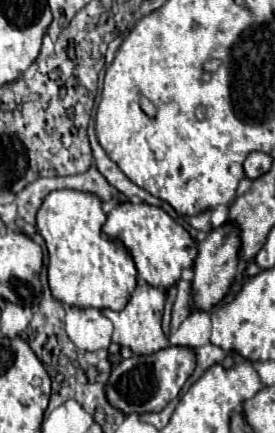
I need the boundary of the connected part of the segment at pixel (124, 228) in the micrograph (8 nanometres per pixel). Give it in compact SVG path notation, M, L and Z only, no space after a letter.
M122 202L108 214L102 232L110 238L120 240L128 248L134 258L138 276L156 288L168 288L176 284L180 280L182 270L190 268L198 254L192 236L178 222L174 222L160 206Z

